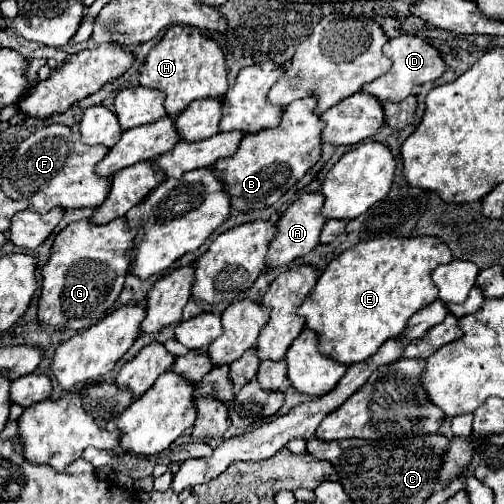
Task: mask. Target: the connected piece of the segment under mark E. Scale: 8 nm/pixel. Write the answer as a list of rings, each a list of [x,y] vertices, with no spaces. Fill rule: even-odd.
[[[383,236],[361,242],[323,270],[297,312],[305,318],[305,328],[317,334],[321,354],[347,366],[363,362],[385,340],[399,336],[417,310],[437,300],[431,272],[447,262],[451,262],[449,250],[433,236]]]

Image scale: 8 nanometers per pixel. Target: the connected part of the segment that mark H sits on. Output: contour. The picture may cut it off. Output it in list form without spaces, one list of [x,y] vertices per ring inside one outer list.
[[[173,26],[165,32],[161,42],[151,48],[149,56],[145,58],[143,70],[139,74],[139,84],[145,88],[155,88],[165,94],[165,110],[169,118],[175,118],[183,112],[193,100],[199,98],[221,98],[229,84],[227,84],[227,68],[225,56],[217,42],[205,38],[195,28]]]

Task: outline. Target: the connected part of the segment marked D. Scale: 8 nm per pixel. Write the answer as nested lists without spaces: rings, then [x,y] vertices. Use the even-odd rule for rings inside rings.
[[[397,36],[397,38],[389,40],[383,46],[383,54],[391,58],[391,62],[393,62],[391,70],[387,70],[383,76],[379,76],[377,80],[373,80],[361,88],[361,92],[371,94],[381,102],[401,102],[409,94],[413,94],[413,88],[417,88],[425,82],[435,82],[445,70],[445,64],[443,64],[439,52],[427,40],[415,38],[415,36]]]

